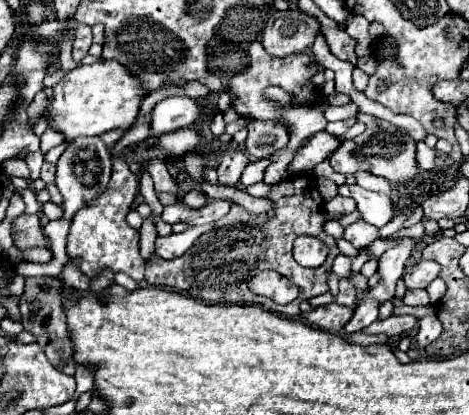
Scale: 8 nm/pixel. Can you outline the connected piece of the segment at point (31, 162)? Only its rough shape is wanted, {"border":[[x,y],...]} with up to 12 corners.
{"border":[[40,150],[24,159],[30,169],[30,179],[40,177],[44,155]]}

